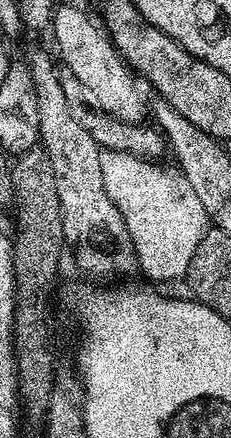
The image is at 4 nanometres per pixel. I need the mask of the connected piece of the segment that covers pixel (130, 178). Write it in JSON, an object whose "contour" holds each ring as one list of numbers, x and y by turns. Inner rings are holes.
{"contour":[[106,151,102,155,102,174,108,183,108,195,118,209,124,209,122,217,128,217,128,229,138,239,134,249,140,249,136,261,144,261,141,272,154,281,174,281,185,278,188,263,196,255,196,247,208,231,208,218,204,203,196,199,196,191,181,171,160,167,160,175,150,175,149,160,129,153]]}

